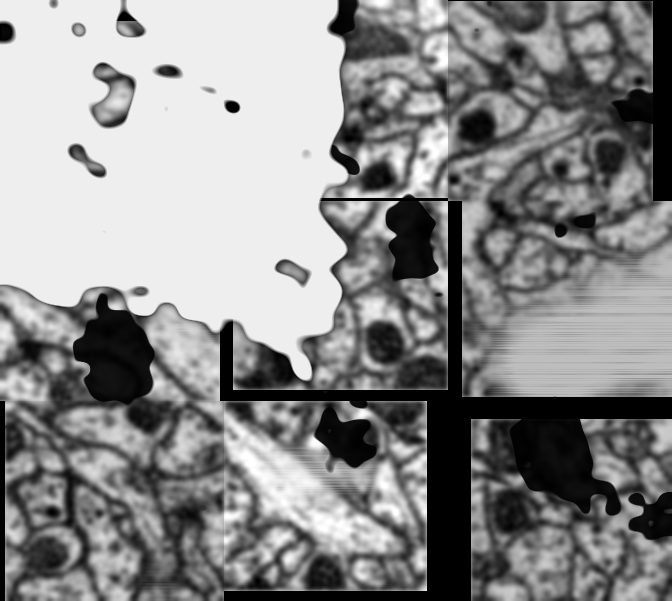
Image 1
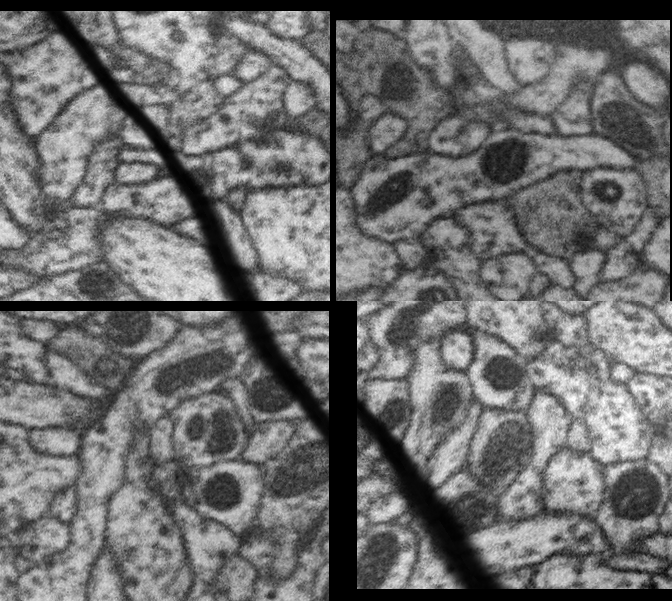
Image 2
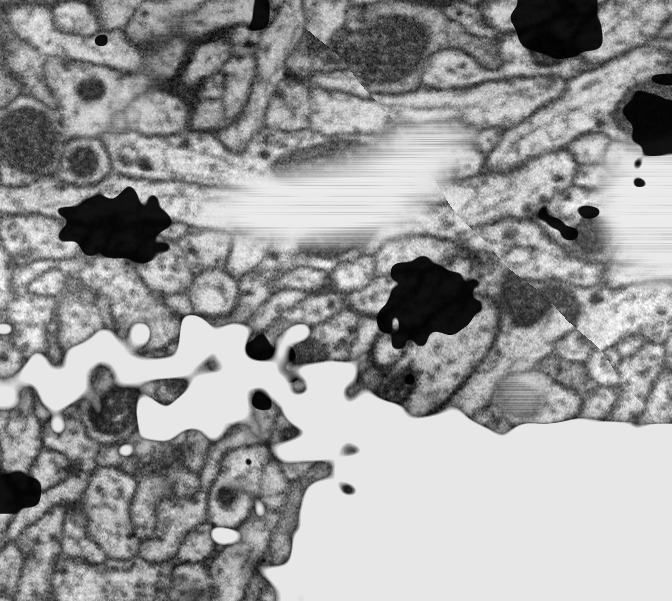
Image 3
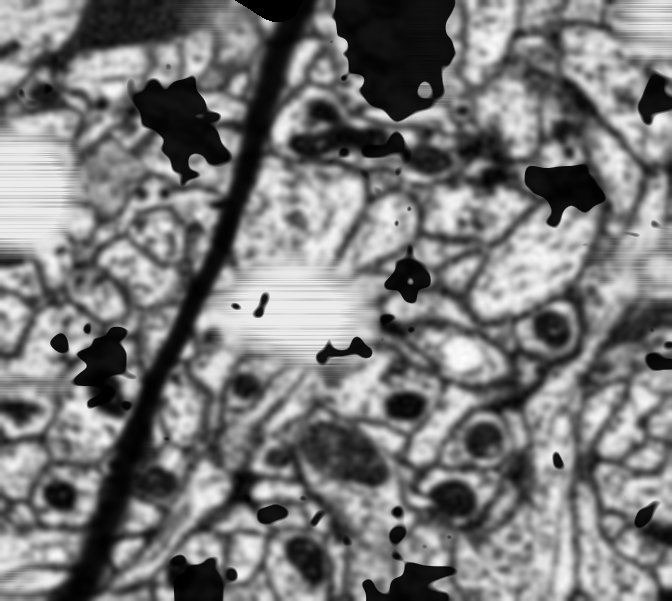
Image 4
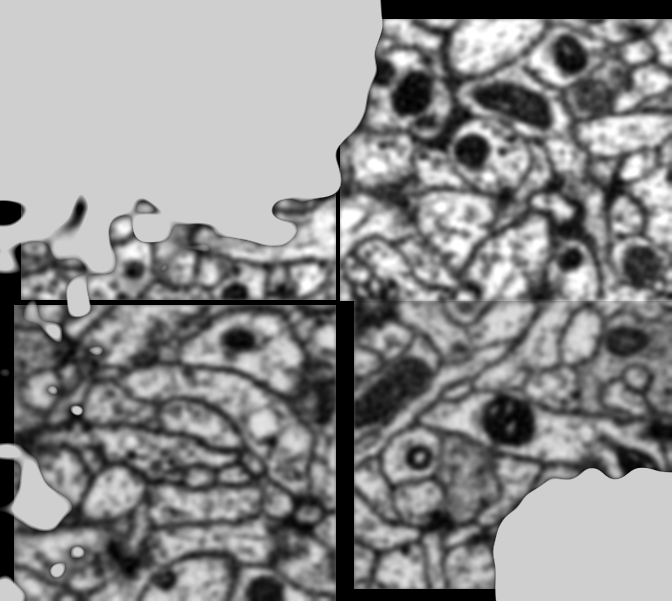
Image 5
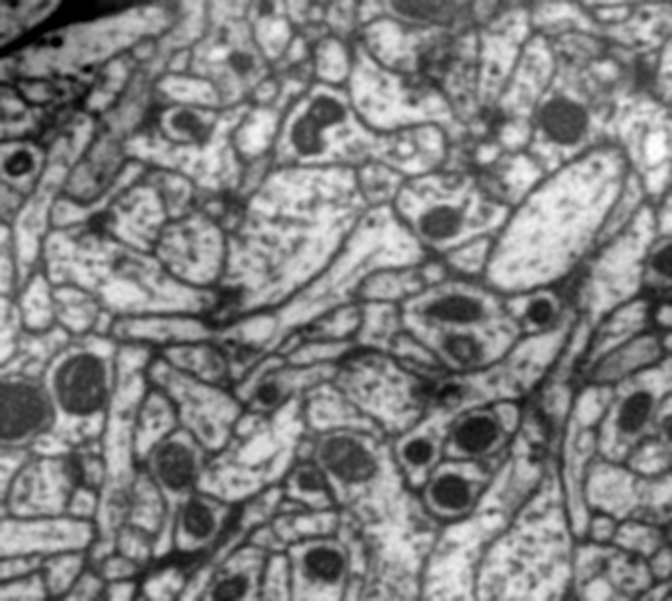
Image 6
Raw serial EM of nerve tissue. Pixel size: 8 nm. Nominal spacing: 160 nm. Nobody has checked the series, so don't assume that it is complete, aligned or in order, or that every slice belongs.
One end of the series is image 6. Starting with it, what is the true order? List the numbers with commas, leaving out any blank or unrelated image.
6, 4, 2, 5, 1, 3

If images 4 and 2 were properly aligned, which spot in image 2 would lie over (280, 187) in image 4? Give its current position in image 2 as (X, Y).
(344, 226)

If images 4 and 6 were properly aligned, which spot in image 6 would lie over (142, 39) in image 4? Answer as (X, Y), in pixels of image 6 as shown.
(109, 19)

